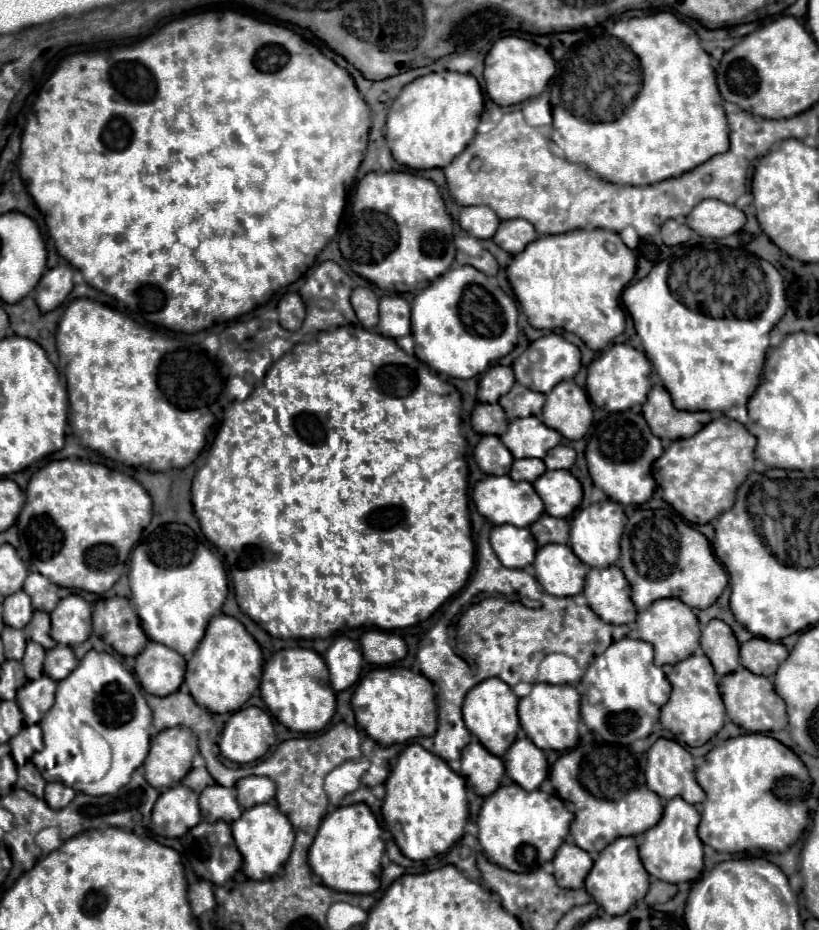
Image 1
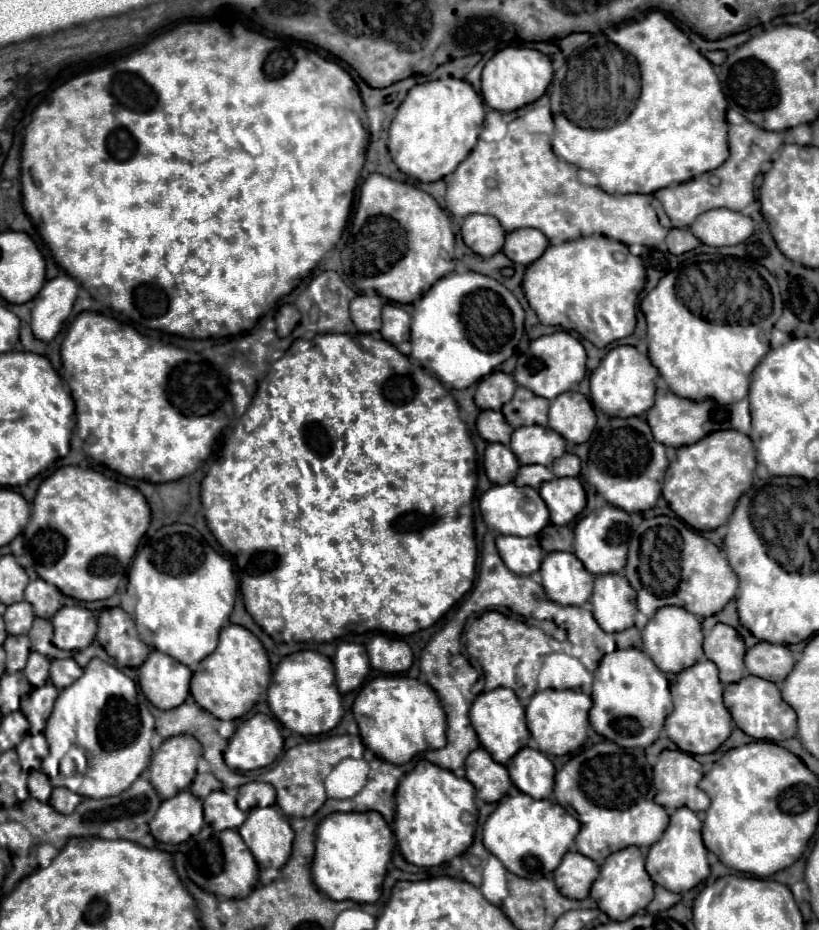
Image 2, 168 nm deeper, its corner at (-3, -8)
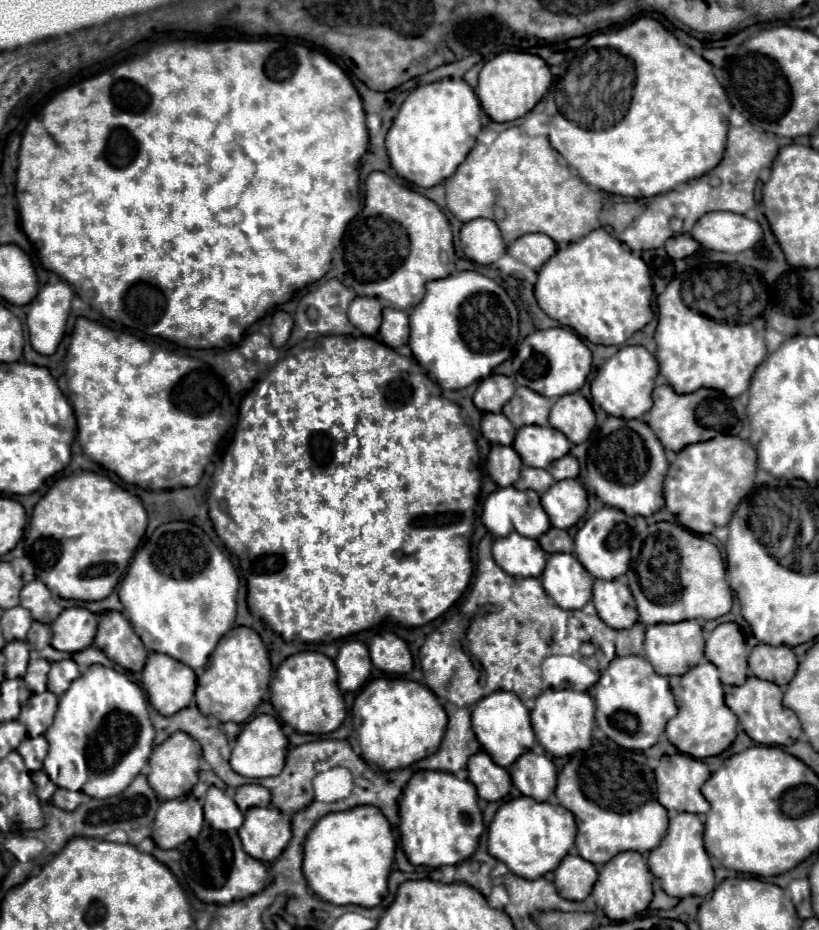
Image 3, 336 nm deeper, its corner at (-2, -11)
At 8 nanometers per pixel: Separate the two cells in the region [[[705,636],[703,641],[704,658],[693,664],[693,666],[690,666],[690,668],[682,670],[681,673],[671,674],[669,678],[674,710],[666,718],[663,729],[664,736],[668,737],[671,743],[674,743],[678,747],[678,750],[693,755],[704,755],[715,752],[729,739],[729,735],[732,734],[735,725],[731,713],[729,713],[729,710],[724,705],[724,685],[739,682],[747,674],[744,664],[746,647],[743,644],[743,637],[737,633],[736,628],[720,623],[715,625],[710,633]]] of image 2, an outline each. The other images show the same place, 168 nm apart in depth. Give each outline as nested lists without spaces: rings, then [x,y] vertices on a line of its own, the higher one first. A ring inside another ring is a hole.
[[[720,623],[705,636],[704,658],[717,665],[721,683],[727,685],[741,681],[747,674],[744,664],[746,647],[736,628]]]
[[[702,658],[681,673],[671,674],[669,681],[674,710],[666,718],[664,736],[668,737],[678,750],[689,754],[704,755],[715,752],[729,739],[735,727],[731,713],[724,705],[724,685],[719,678],[717,665]]]

